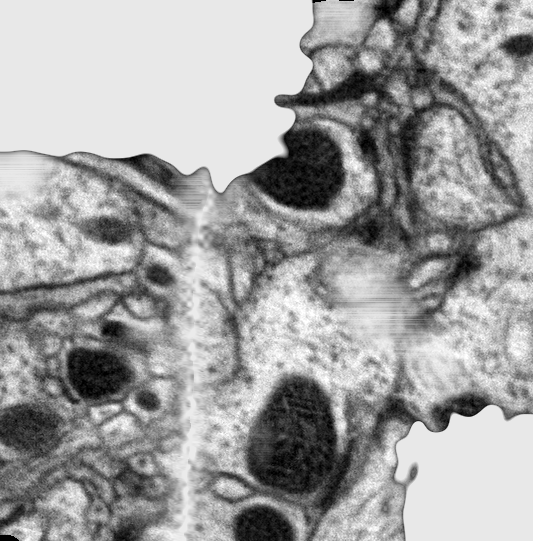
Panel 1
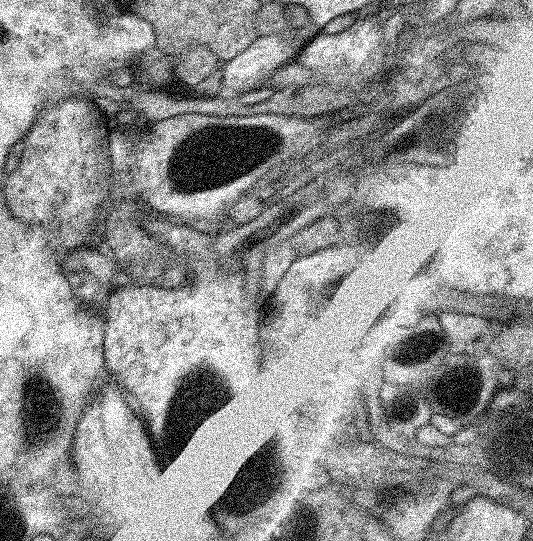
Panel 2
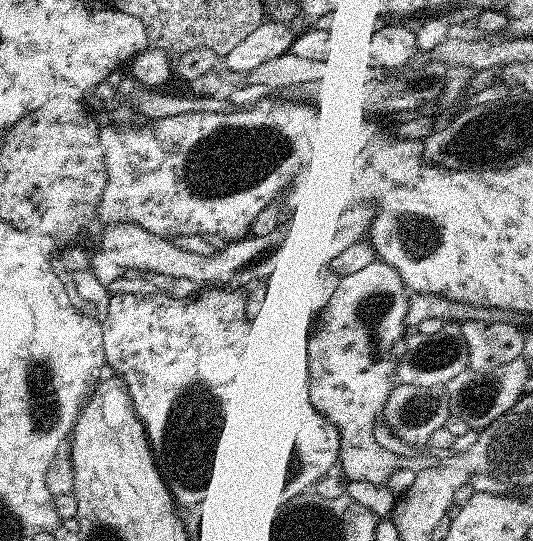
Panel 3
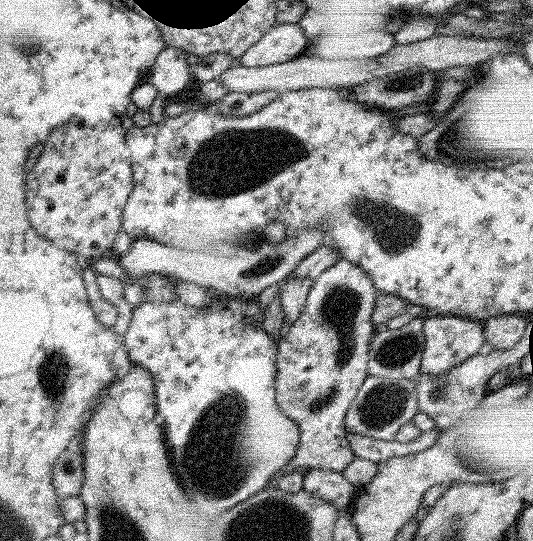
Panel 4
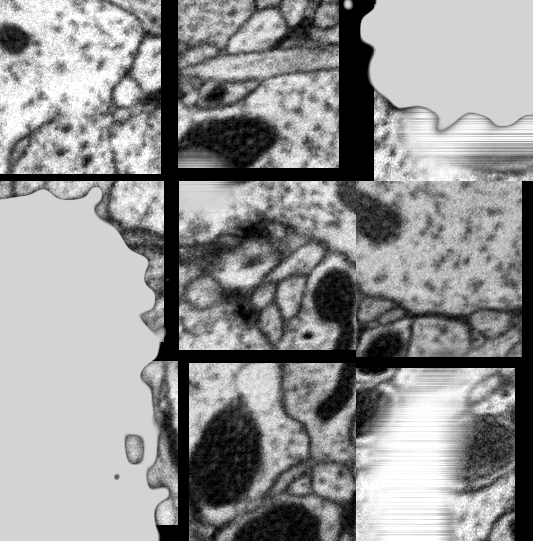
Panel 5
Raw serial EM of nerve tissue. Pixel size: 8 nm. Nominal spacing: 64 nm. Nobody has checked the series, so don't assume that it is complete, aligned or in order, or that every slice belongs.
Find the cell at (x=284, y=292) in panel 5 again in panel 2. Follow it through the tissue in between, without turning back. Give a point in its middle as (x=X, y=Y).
(x=277, y=261)

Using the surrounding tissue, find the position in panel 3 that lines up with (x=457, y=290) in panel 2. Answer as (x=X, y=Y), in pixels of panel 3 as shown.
(x=477, y=296)

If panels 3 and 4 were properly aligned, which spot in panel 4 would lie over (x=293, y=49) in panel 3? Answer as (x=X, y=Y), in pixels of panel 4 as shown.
(x=309, y=51)

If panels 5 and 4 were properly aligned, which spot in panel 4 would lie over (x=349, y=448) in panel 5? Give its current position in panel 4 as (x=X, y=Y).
(x=338, y=446)

